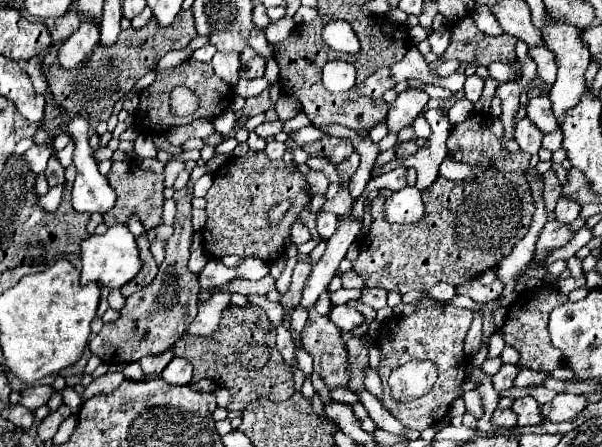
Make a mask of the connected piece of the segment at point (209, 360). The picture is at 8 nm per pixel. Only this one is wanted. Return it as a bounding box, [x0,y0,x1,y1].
[175,303,295,411]

